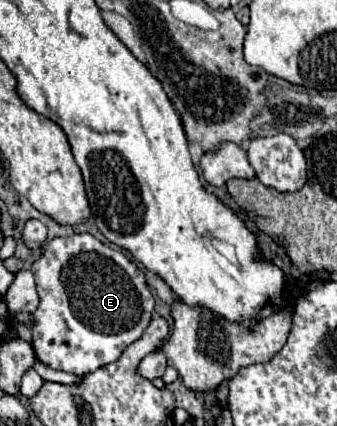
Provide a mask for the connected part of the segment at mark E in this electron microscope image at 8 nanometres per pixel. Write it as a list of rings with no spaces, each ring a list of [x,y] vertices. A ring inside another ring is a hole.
[[[72,234],[46,242],[44,254],[32,264],[32,274],[40,296],[40,304],[32,312],[32,348],[36,356],[54,370],[64,370],[76,376],[94,372],[100,366],[118,360],[122,350],[136,342],[150,324],[154,298],[144,280],[144,272],[122,252],[112,250],[92,234]]]

